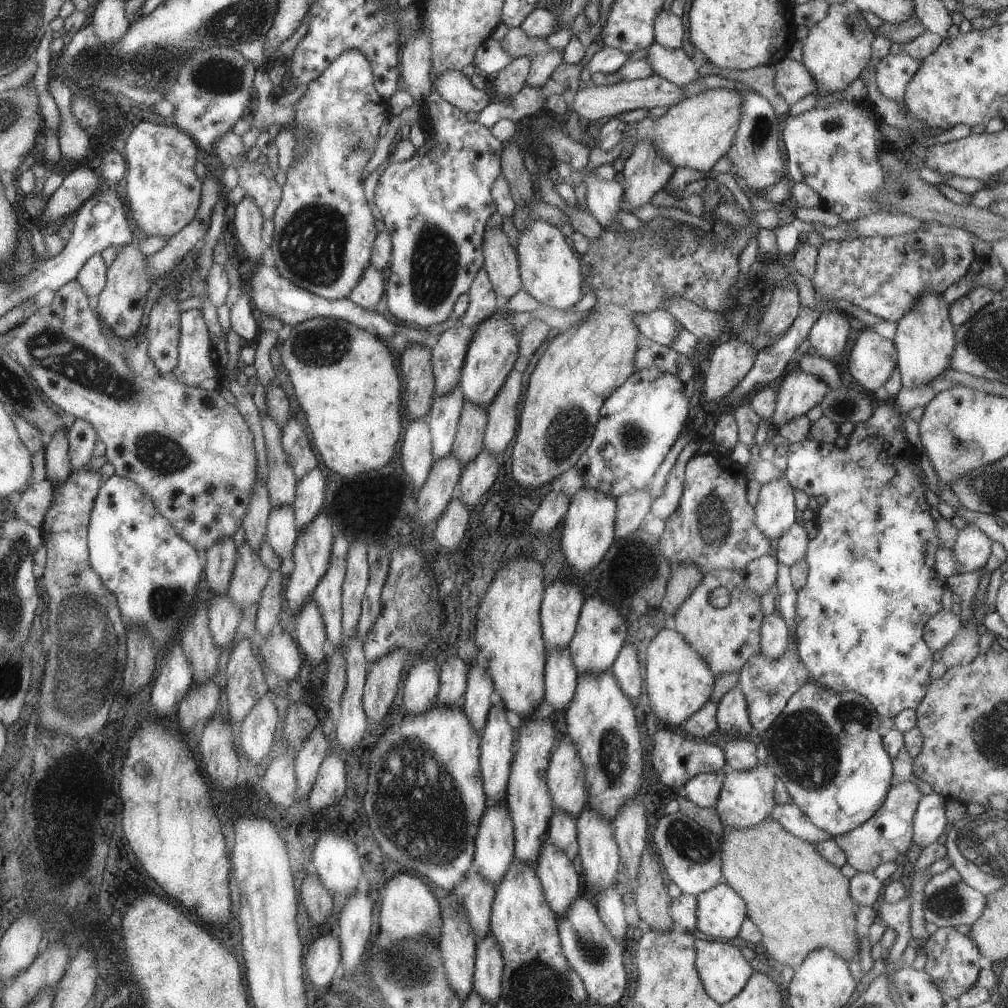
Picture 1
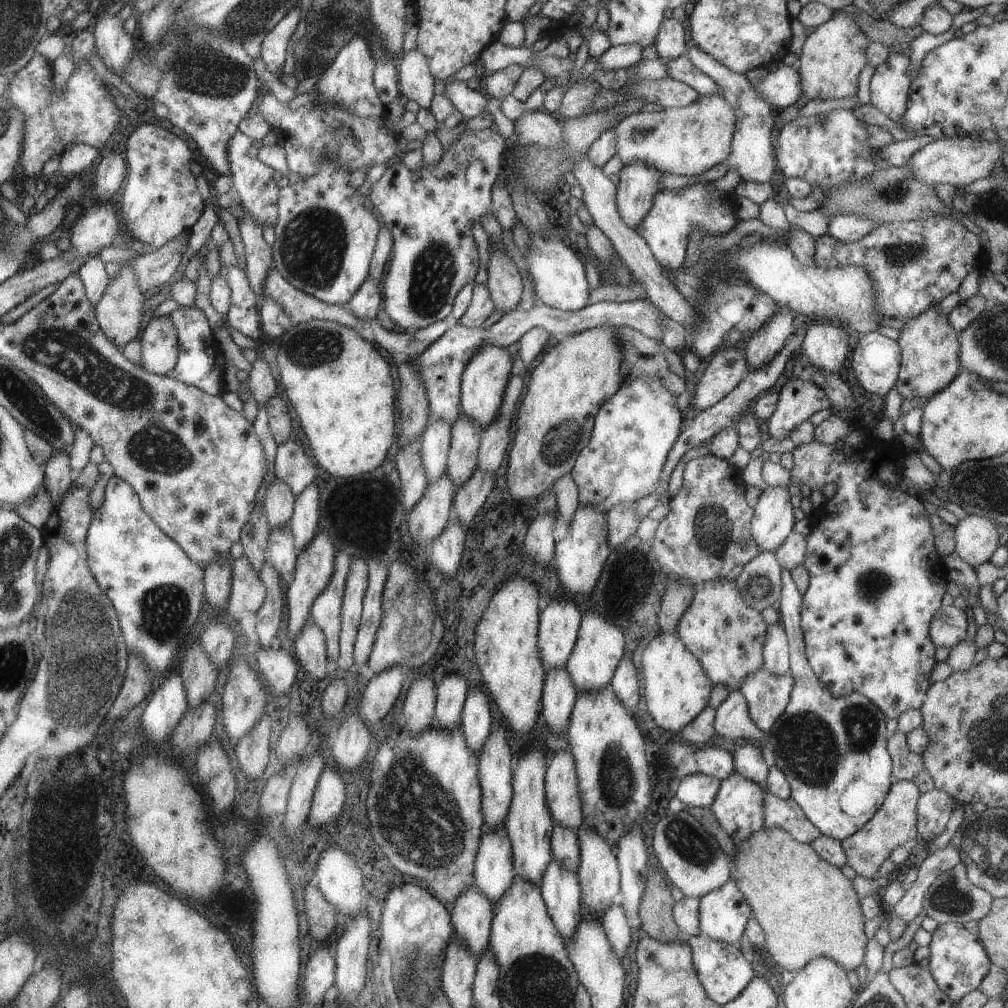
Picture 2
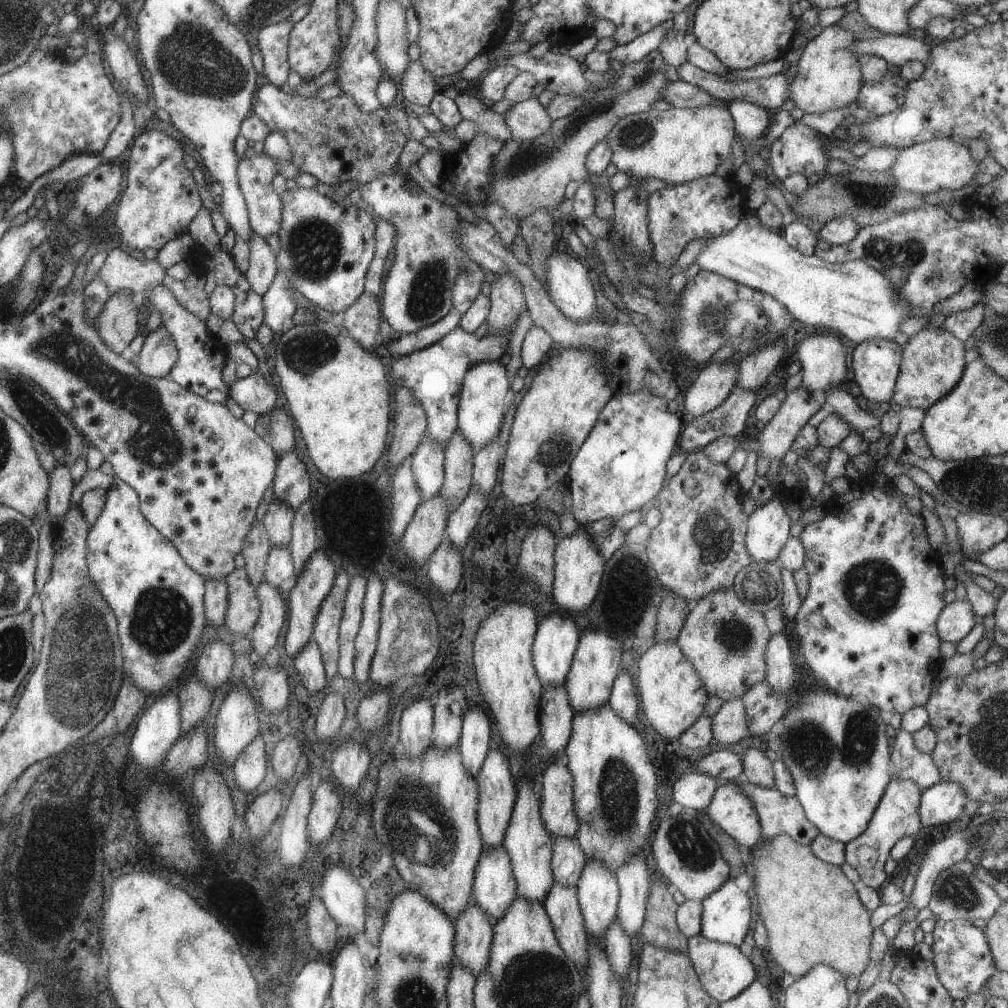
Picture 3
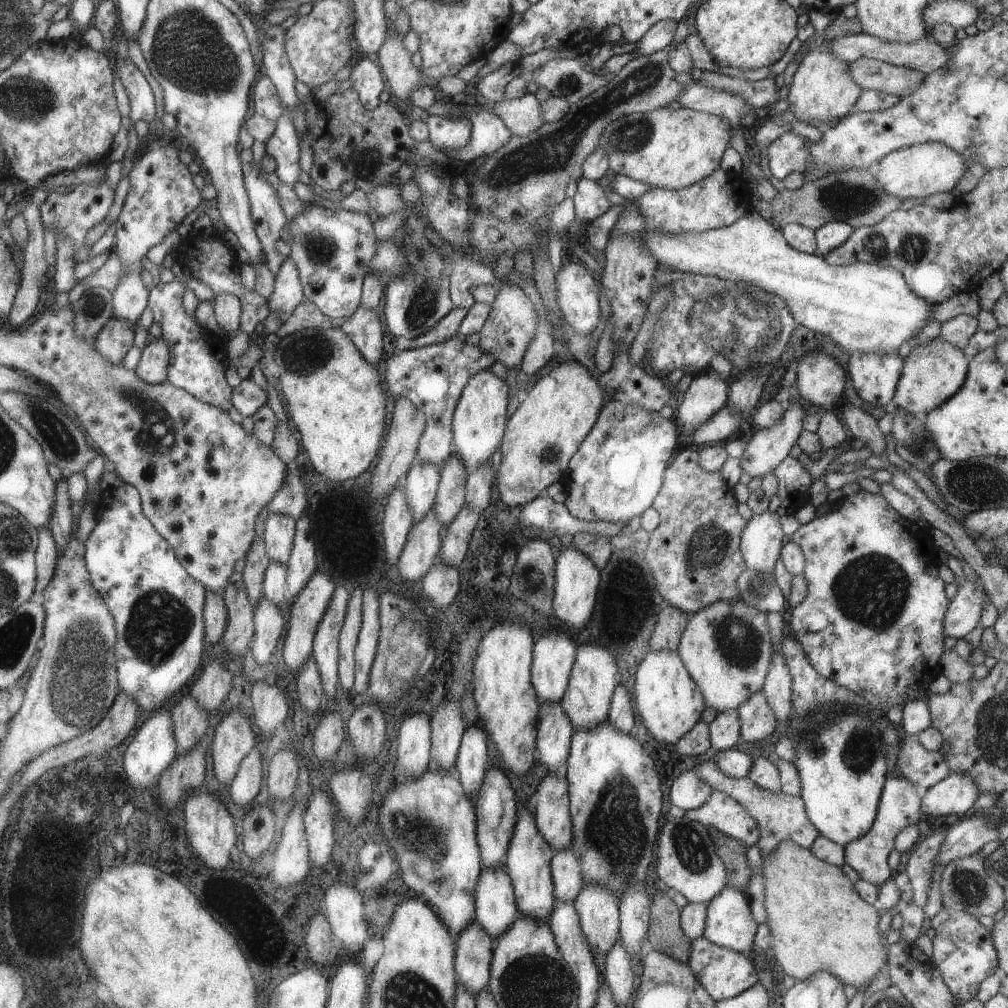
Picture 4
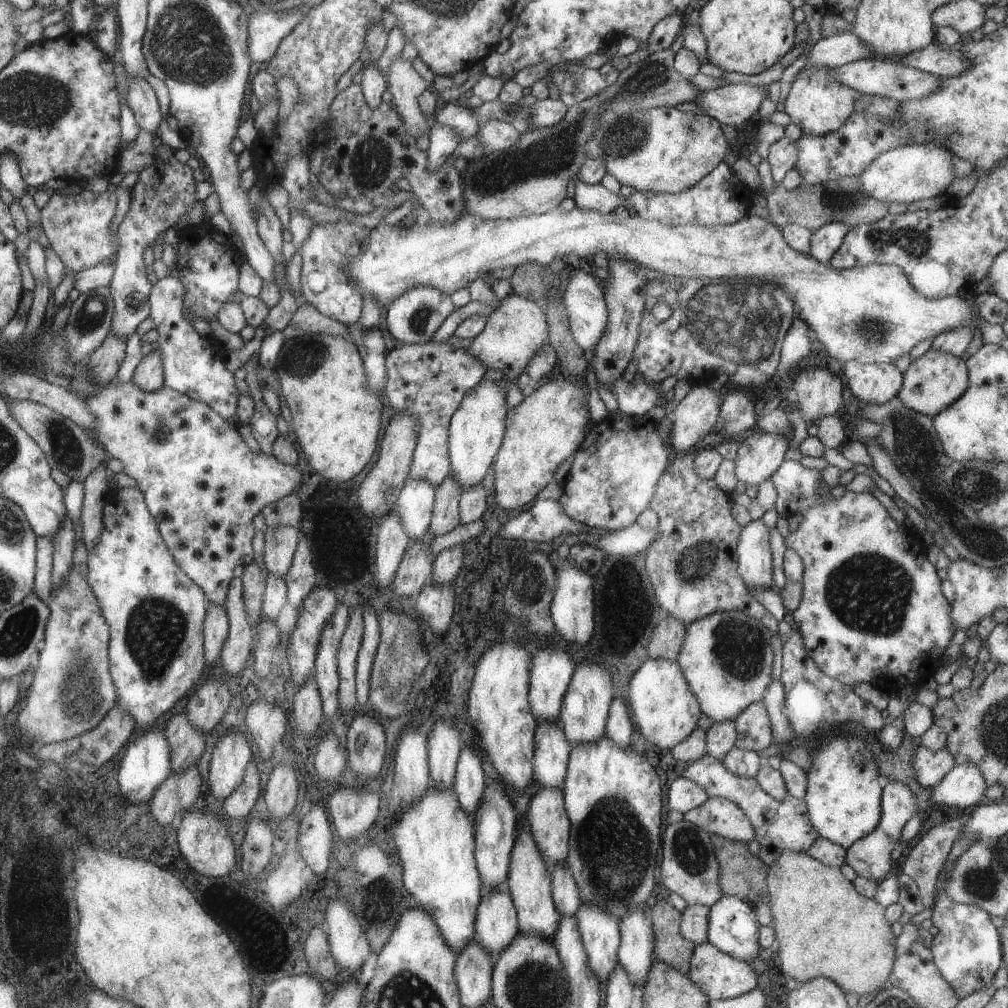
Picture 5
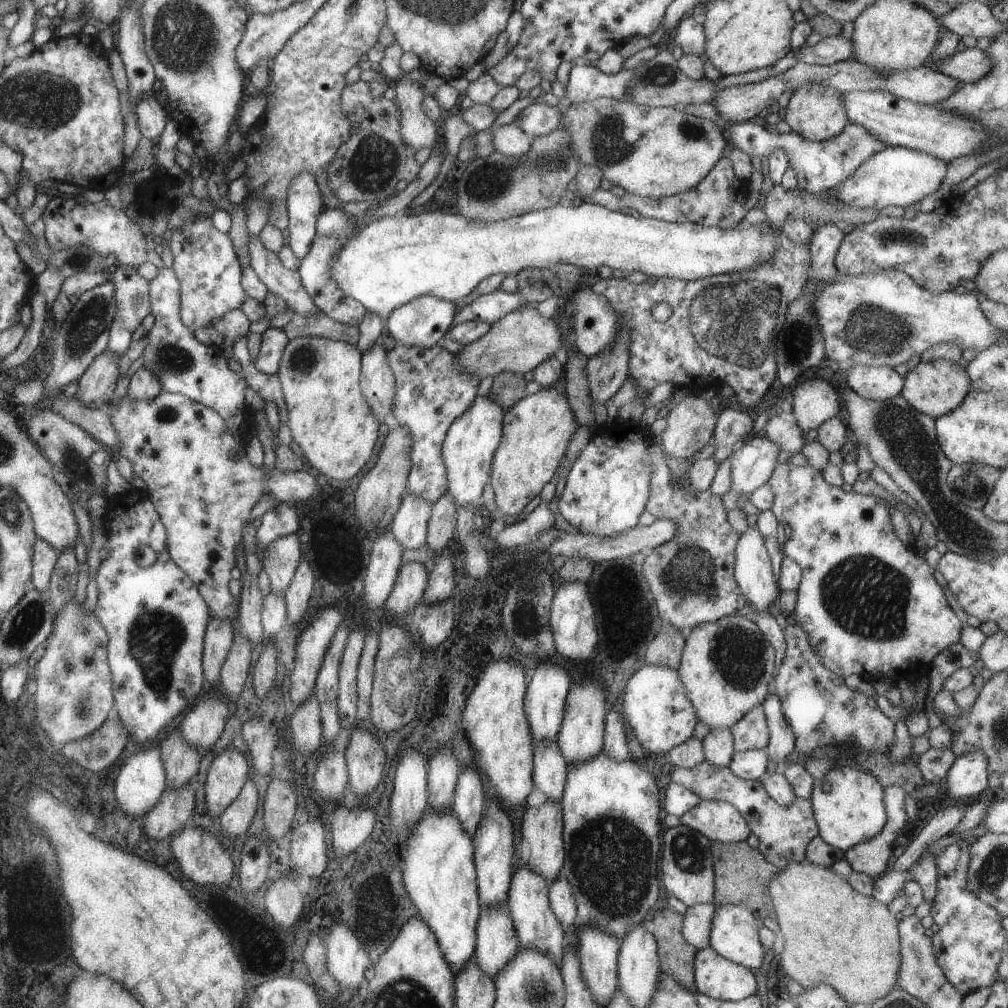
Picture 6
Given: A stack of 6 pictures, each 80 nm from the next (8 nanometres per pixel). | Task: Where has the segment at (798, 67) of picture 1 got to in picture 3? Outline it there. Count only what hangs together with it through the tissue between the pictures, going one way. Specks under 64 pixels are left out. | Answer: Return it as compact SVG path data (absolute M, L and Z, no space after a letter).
M688 61L685 62L685 64L681 64L681 66L677 66L676 70L677 76L681 78L681 81L701 88L703 92L707 92L709 96L721 100L724 104L731 102L731 100L745 100L745 102L757 104L757 106L761 106L761 108L765 108L771 113L774 113L780 109L781 104L783 104L785 100L789 99L789 84L791 83L792 71L785 74L775 74L769 76L769 78L743 81L733 77L721 78L721 76L717 76L717 74L704 72Z

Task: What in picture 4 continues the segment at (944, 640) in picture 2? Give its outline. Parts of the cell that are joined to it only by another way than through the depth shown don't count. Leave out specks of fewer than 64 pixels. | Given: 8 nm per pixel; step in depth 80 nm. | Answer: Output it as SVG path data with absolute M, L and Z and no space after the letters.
M964 577L943 615L944 636L957 640L975 628L980 622L981 607L985 599L989 599L989 596L984 592L982 585L976 586Z

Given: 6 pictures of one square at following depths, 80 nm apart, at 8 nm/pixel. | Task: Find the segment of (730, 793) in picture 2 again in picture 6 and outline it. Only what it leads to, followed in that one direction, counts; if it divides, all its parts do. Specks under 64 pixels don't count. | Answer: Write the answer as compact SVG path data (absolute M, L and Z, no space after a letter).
M699 801L680 817L681 824L706 836L710 842L736 843L745 841L750 830L739 811L728 802Z

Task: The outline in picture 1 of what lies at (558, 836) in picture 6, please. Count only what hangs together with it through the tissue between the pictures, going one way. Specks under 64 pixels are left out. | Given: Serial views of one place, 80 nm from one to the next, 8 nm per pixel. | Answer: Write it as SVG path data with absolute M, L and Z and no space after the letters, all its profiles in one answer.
M563 738L550 755L544 778L552 808L577 818L587 805L587 788L583 780L583 764L569 738Z

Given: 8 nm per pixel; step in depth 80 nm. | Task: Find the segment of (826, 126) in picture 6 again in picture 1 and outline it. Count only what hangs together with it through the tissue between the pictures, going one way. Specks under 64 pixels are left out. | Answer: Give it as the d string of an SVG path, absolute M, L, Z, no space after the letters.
M845 2L829 4L825 18L808 29L809 33L802 42L801 49L801 64L805 66L805 72L811 74L817 91L825 90L831 94L843 93L843 90L856 80L863 68L868 65L871 58L871 44L876 36L873 36L861 12Z

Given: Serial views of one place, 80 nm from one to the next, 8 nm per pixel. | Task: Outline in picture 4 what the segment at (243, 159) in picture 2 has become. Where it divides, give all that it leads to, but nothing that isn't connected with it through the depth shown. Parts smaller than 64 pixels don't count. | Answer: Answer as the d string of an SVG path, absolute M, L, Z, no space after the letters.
M264 155L257 164L253 162L243 163L241 165L242 170L242 181L245 187L248 203L251 208L250 215L254 224L254 231L259 239L262 252L264 253L266 265L272 270L281 268L281 264L285 261L285 257L276 252L274 248L275 241L279 238L279 232L285 224L285 215L281 207L279 207L279 199L276 195L275 190L269 182L265 181L263 174L269 174L269 172L274 172L276 169L276 162L267 155Z

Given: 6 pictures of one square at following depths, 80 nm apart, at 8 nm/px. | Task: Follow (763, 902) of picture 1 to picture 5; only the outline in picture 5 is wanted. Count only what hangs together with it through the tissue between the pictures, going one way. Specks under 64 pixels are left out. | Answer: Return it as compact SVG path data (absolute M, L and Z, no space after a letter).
M782 850L777 860L767 866L765 886L769 897L770 926L779 945L775 954L781 973L801 983L817 977L829 978L841 987L844 994L851 992L859 997L871 993L878 986L885 987L892 967L896 938L886 923L884 908L874 900L859 896L839 868L824 865L810 857L807 851Z

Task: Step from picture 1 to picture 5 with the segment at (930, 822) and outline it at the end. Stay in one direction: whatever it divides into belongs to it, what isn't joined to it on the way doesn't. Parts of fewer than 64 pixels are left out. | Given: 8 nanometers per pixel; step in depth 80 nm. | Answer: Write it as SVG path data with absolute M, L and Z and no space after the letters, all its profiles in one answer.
M955 765L937 785L930 788L929 802L941 808L965 810L982 802L985 781L976 766Z

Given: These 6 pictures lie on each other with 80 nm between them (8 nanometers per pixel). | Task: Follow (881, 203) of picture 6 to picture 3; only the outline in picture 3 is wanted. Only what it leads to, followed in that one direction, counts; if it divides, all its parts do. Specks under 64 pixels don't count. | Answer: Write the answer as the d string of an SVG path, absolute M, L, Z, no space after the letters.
M933 139L916 143L910 145L909 147L901 147L900 149L901 150L898 150L898 154L887 172L891 172L889 176L893 178L893 182L895 182L895 186L897 186L899 190L905 190L905 192L911 192L911 194L925 195L934 193L941 189L961 190L967 185L971 178L975 176L978 169L982 167L983 162L987 163L986 161L982 160L979 162L975 161L971 157L972 154L970 153L968 146L963 146L963 144L955 144L955 142L945 139Z

